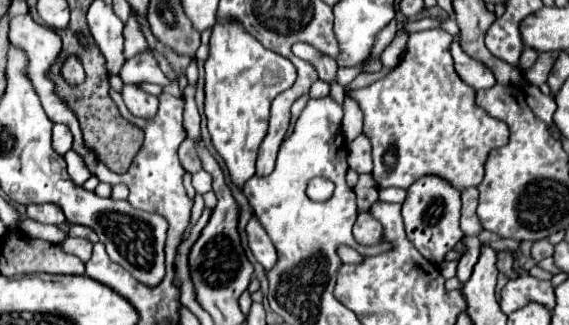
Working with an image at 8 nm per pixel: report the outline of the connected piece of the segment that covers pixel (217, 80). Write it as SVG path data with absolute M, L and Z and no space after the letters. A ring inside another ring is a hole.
M230 19L216 23L210 37L210 55L206 59L206 103L208 131L216 151L224 157L230 177L236 185L244 185L254 175L256 151L262 135L266 135L266 123L270 117L270 103L276 95L286 91L294 79L294 65L266 49L254 35L250 35L242 23Z

